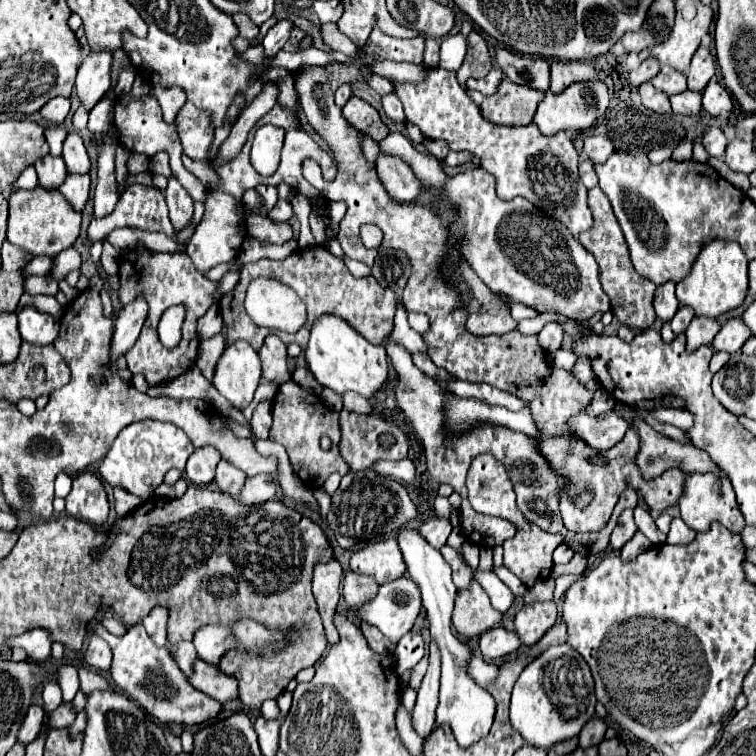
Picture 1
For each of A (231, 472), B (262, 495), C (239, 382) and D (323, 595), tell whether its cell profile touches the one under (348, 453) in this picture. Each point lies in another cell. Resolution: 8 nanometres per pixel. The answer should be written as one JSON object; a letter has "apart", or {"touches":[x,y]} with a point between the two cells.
{"A":"apart","B":"apart","C":"apart","D":"apart"}

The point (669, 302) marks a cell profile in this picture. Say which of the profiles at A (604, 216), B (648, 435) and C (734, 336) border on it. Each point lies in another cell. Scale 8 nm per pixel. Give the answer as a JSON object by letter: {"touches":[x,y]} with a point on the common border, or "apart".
{"A":{"touches":[652,302]},"B":"apart","C":"apart"}

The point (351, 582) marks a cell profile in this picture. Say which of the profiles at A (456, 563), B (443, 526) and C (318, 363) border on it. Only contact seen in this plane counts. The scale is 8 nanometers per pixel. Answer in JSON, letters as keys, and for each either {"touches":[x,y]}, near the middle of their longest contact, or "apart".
{"A":"apart","B":"apart","C":"apart"}

